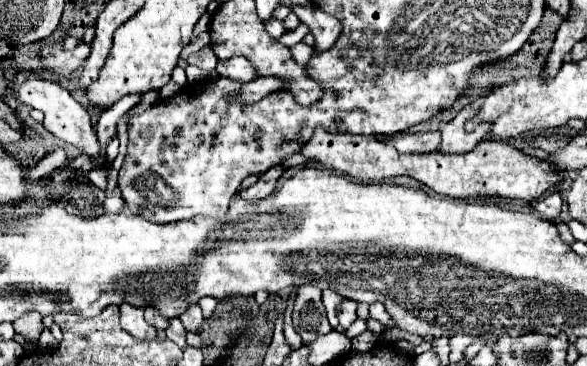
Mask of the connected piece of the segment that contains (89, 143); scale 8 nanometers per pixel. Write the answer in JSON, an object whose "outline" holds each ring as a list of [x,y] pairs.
{"outline":[[[28,79],[28,81],[24,81],[24,83],[18,87],[18,93],[16,93],[16,95],[18,95],[18,101],[20,101],[20,103],[30,105],[30,107],[34,107],[34,109],[38,109],[38,111],[42,111],[42,113],[46,115],[46,129],[48,129],[54,137],[58,137],[58,139],[62,139],[62,141],[66,141],[66,143],[70,143],[70,145],[82,149],[82,153],[88,155],[90,161],[92,161],[96,167],[106,167],[106,171],[110,171],[110,163],[108,163],[106,155],[100,153],[100,145],[98,145],[96,131],[92,129],[90,113],[88,113],[66,89],[62,89],[62,87],[60,87],[58,83],[54,83],[54,81]]]}

